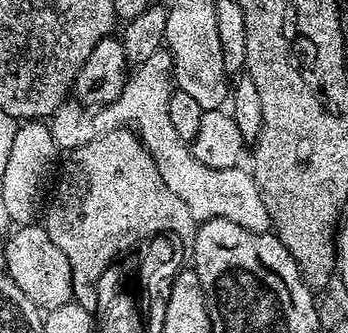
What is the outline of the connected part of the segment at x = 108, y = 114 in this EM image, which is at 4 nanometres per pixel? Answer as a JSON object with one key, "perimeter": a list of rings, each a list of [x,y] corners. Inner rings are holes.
{"perimeter":[[[160,49],[128,74],[126,85],[117,99],[109,105],[85,109],[78,101],[62,103],[49,119],[56,148],[63,150],[64,147],[64,152],[70,153],[104,131],[126,127],[138,135],[153,157],[153,165],[157,165],[157,173],[161,173],[161,181],[165,181],[169,190],[181,197],[181,201],[185,201],[189,213],[193,213],[197,221],[224,219],[233,221],[233,225],[241,225],[241,229],[270,232],[273,224],[250,170],[242,166],[209,169],[209,165],[201,165],[201,161],[193,157],[188,140],[177,137],[177,129],[173,129],[169,117],[169,97],[172,90],[171,52]]]}

